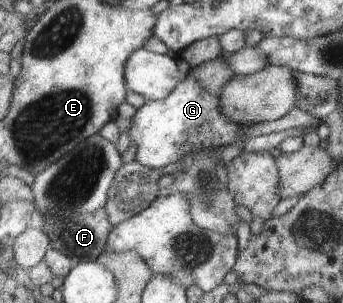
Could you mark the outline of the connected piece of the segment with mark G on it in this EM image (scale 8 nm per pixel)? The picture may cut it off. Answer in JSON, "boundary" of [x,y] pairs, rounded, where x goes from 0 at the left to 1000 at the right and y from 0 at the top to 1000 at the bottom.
{"boundary":[[[542,257],[484,330],[423,330],[382,389],[373,429],[397,482],[394,525],[461,571],[490,541],[525,535],[554,488],[627,488],[682,475],[711,416],[694,416],[656,370],[636,314],[606,304],[571,257]]]}

